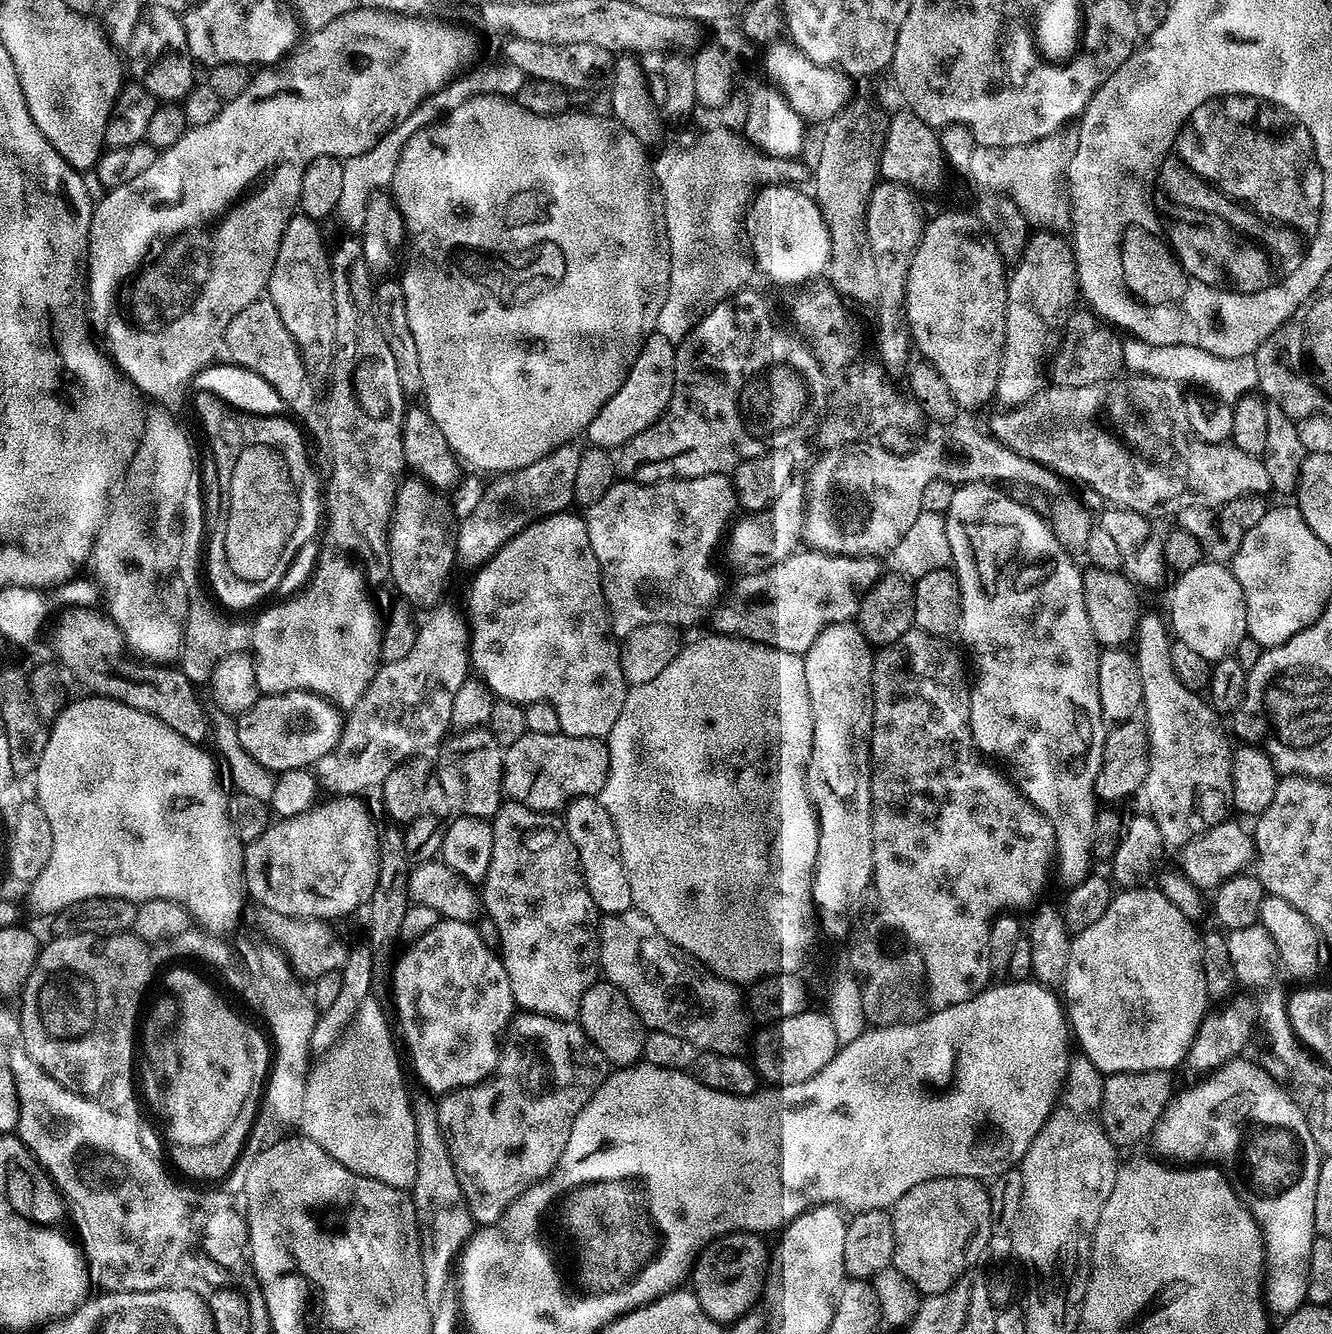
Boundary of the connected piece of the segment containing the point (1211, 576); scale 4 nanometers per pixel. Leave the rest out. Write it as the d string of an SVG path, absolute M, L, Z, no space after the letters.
M1202 562L1194 570L1179 573L1175 579L1176 585L1168 596L1167 616L1175 639L1186 642L1186 646L1209 662L1233 655L1238 642L1248 635L1248 623L1242 586L1238 586L1231 567Z

